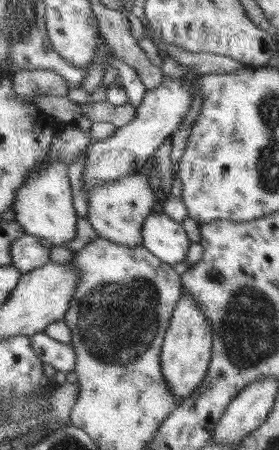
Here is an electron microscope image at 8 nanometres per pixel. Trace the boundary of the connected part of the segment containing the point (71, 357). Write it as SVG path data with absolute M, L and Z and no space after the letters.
M42 332L31 336L31 350L43 364L49 364L62 373L75 371L77 367L77 353L73 347L60 343Z

